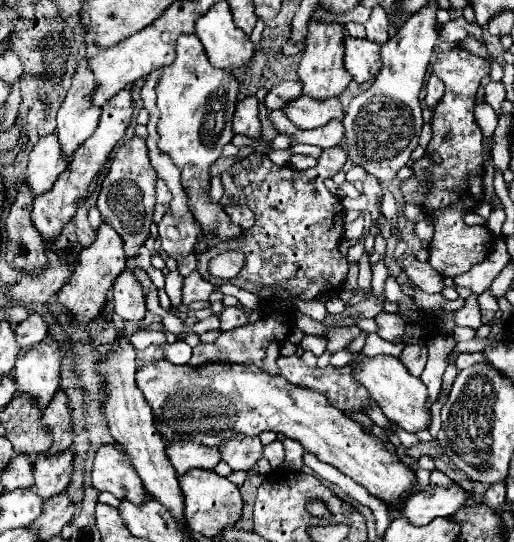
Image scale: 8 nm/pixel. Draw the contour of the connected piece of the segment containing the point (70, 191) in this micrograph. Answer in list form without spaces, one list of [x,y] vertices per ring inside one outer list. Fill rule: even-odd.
[[[128,86],[126,90],[122,90],[120,94],[116,94],[114,98],[110,98],[102,106],[102,116],[100,116],[100,122],[98,122],[94,134],[90,138],[86,138],[86,142],[72,154],[72,160],[70,160],[68,168],[58,176],[58,180],[54,182],[54,188],[50,192],[40,194],[40,196],[34,198],[32,222],[34,222],[36,230],[40,232],[40,236],[44,238],[46,244],[56,242],[56,238],[60,238],[62,228],[72,220],[72,216],[76,214],[80,202],[90,194],[92,180],[104,168],[104,164],[108,162],[110,152],[118,144],[118,140],[124,136],[124,132],[130,124],[130,118],[132,118],[132,96],[130,96],[130,86]]]

